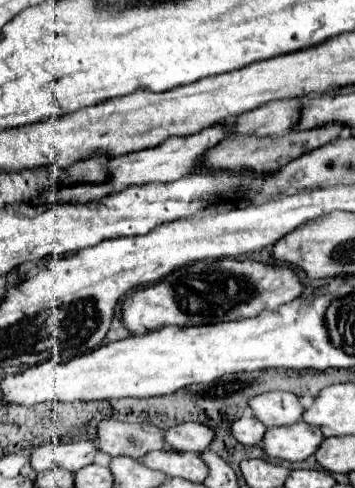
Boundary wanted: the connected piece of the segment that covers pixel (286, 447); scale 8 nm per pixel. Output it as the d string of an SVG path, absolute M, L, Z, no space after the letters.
M297 422L293 426L269 428L263 438L263 448L271 458L301 462L313 456L321 446L321 442L323 434L317 426L311 426L307 422Z

